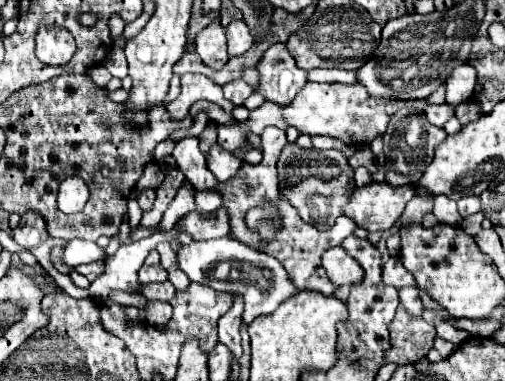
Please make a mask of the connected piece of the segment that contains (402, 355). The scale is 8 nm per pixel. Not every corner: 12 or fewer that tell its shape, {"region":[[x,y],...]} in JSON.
{"region":[[402,305],[390,321],[386,363],[410,365],[432,349],[436,329]]}

